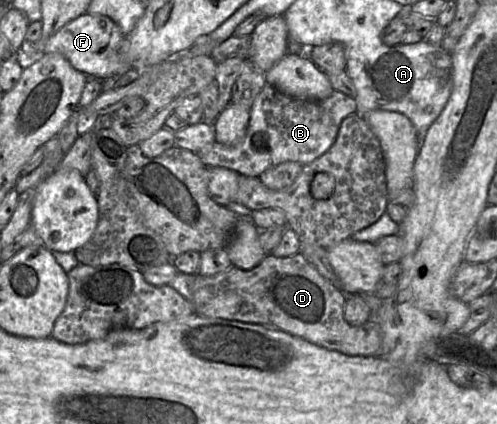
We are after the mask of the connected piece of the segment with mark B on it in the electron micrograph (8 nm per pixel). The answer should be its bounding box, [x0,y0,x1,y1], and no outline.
[196,84,357,177]

